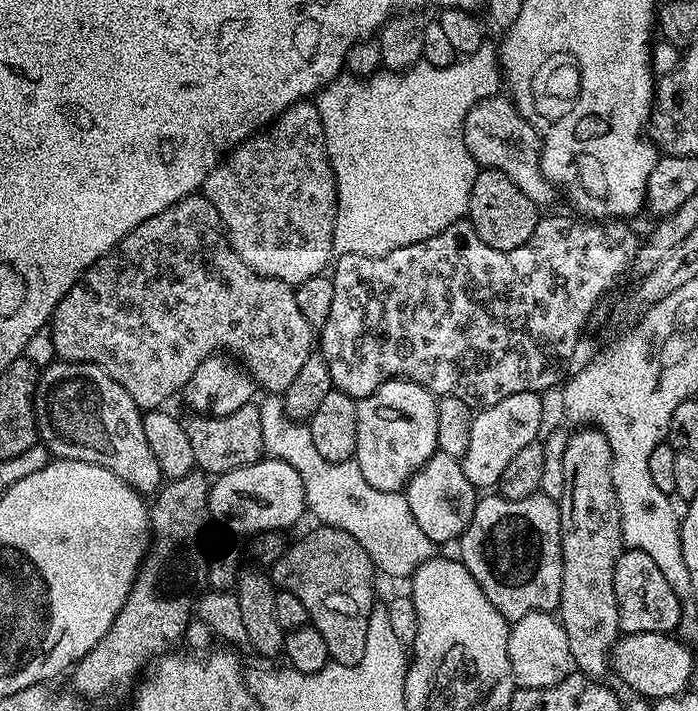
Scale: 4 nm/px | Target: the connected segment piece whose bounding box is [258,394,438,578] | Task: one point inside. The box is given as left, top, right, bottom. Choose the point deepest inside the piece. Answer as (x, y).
(380, 521)

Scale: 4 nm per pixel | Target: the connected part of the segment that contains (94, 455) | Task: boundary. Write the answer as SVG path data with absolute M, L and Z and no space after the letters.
M57 359L47 365L37 375L36 392L32 395L32 409L36 415L36 435L39 443L48 449L58 460L81 460L94 466L108 468L122 482L141 494L152 494L161 487L162 477L158 470L158 461L146 443L146 434L142 431L144 417L142 409L96 364L75 364L69 360Z

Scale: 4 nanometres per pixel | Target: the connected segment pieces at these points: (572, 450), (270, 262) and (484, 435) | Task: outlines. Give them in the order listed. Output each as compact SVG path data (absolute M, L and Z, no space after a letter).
M580 426L575 429L576 433L573 431L571 435L568 437L568 441L566 442L566 454L562 454L562 478L564 479L564 489L562 490L562 494L560 495L560 499L558 501L560 505L560 545L562 546L562 598L560 599L560 606L558 609L558 619L566 630L566 639L570 641L570 654L572 655L572 663L574 665L575 671L577 673L583 674L585 676L590 676L593 678L603 677L603 672L606 673L610 668L610 653L613 645L616 644L618 637L621 635L620 623L618 622L618 598L614 598L614 566L618 562L618 558L622 553L626 550L626 545L624 543L624 535L622 534L622 522L620 521L620 507L618 506L618 498L616 497L616 491L614 490L614 478L612 477L612 451L610 450L610 444L606 442L606 438L604 437L603 432L600 431L599 428L594 428L591 426Z
M311 99L298 101L297 104L290 106L278 119L273 120L271 124L257 132L256 135L250 136L247 140L243 140L241 144L236 145L217 164L216 169L208 175L202 189L202 195L212 203L214 210L218 210L218 218L225 236L228 237L230 247L236 251L238 258L242 258L242 262L246 262L246 266L250 266L250 270L254 270L259 276L269 276L275 280L281 280L295 286L306 282L306 278L321 275L329 267L330 261L334 256L332 239L334 238L334 222L336 221L336 179L326 154L324 135L322 134L322 118Z
M523 391L495 403L494 406L479 409L474 415L470 430L470 443L461 459L466 478L480 490L495 487L506 470L507 463L522 450L523 446L539 437L544 406L543 397L537 392Z

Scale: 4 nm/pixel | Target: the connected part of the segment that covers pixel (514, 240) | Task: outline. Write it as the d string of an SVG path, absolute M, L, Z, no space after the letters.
M480 168L474 178L474 186L470 190L468 199L468 215L466 217L469 224L474 226L478 238L486 242L494 250L509 252L518 246L522 246L534 234L536 223L542 218L541 209L502 170L493 168Z

